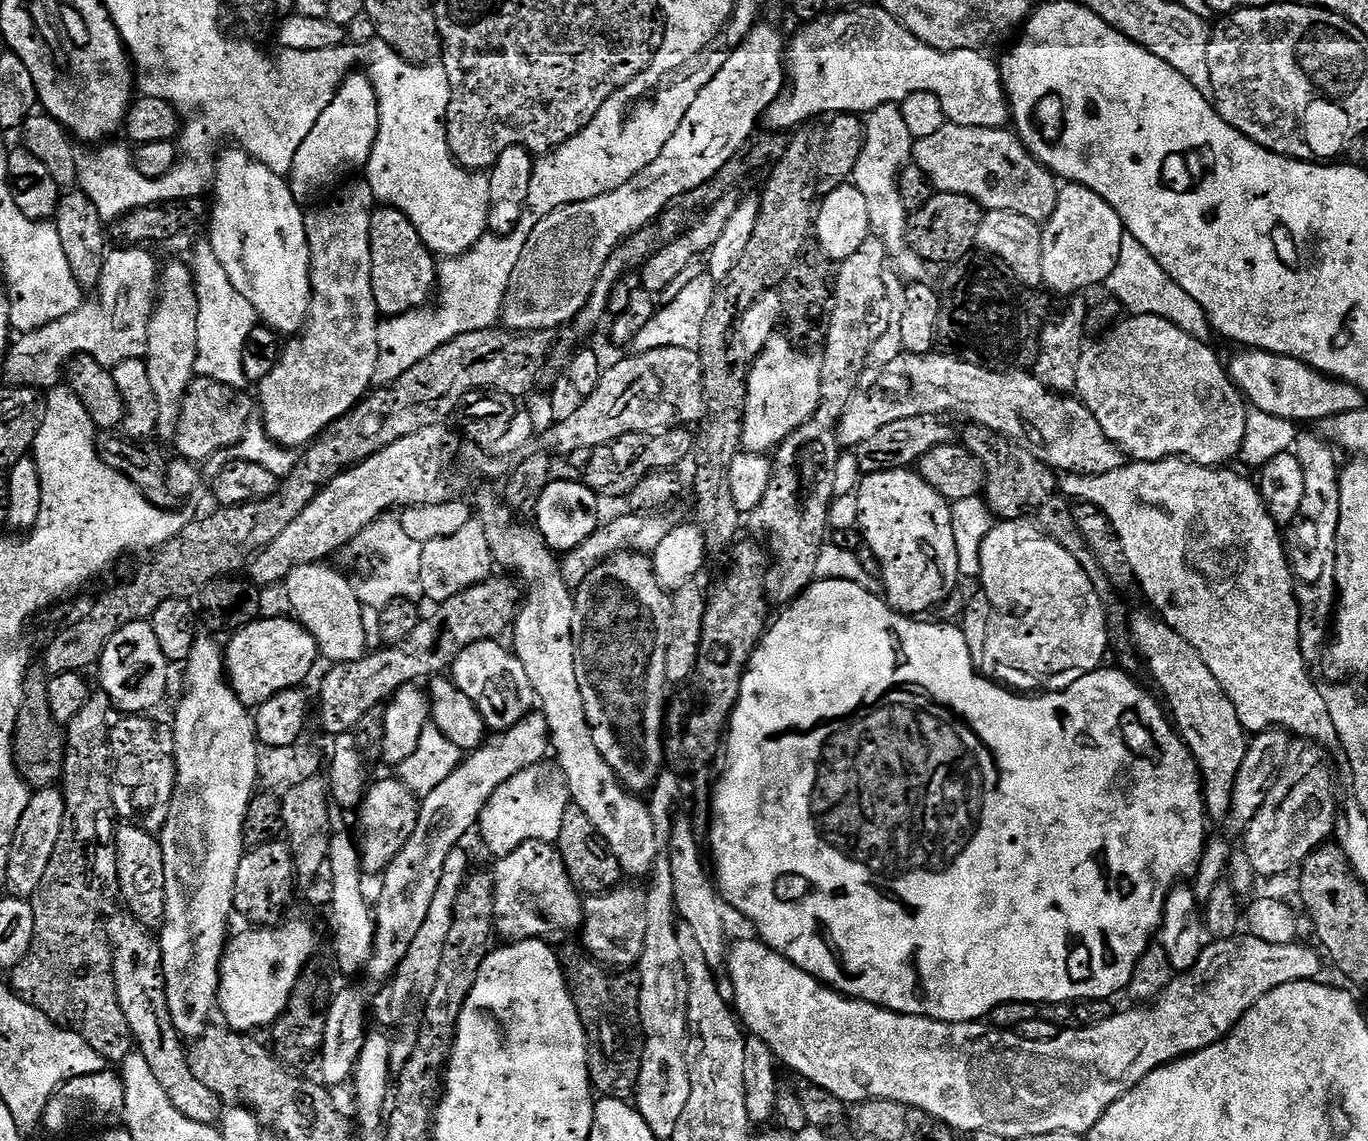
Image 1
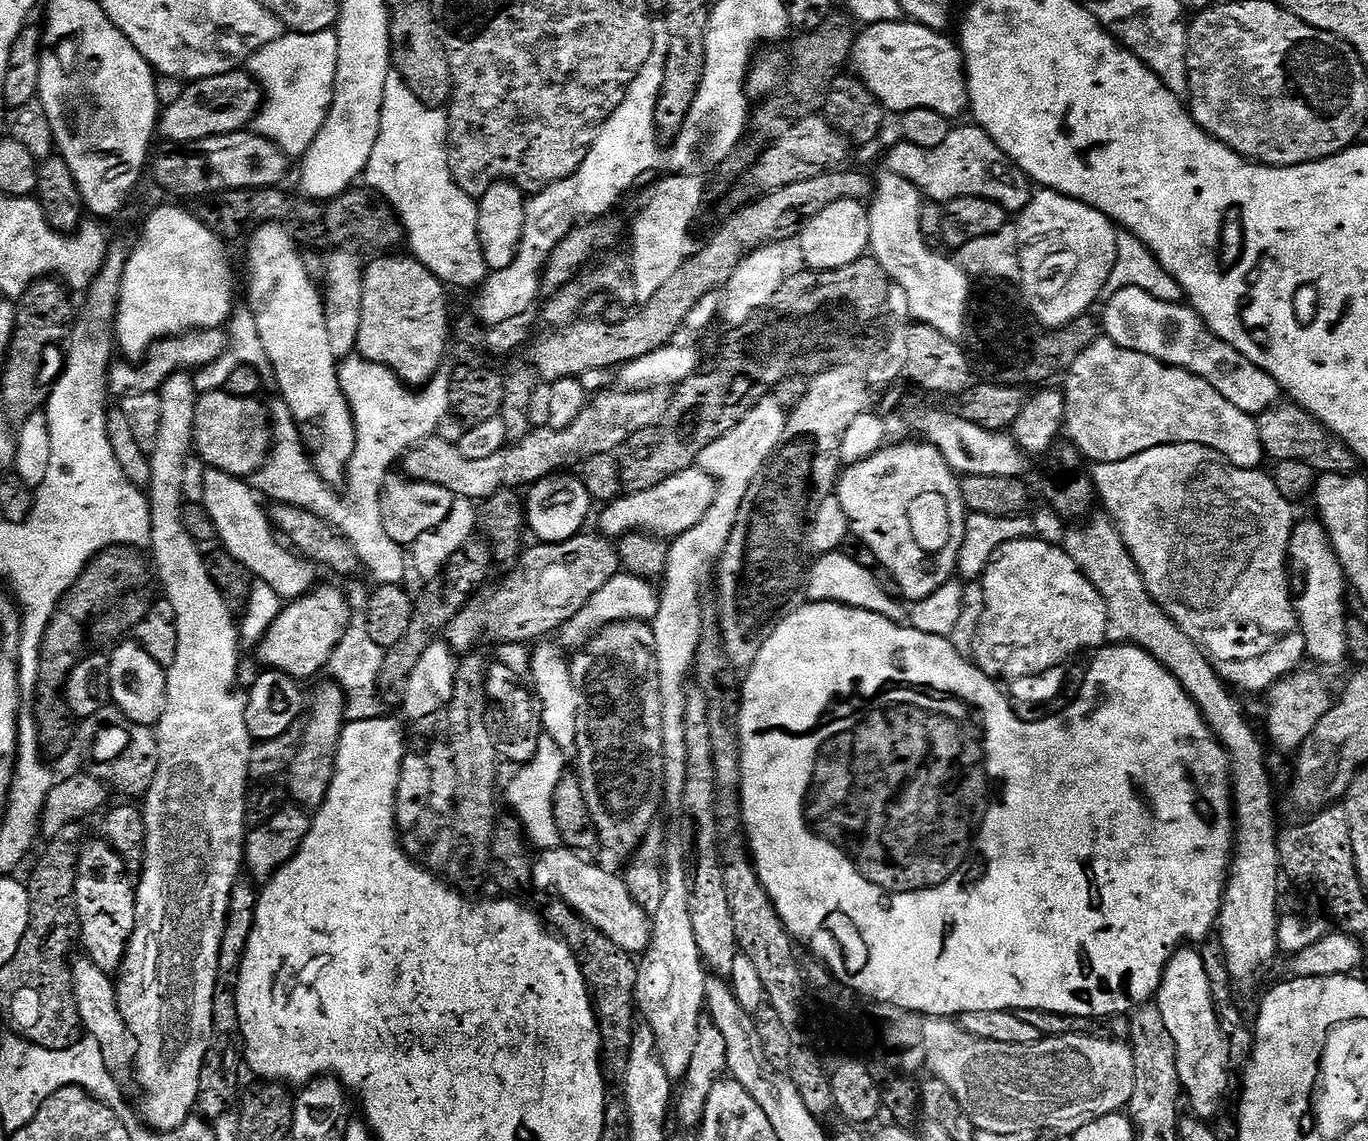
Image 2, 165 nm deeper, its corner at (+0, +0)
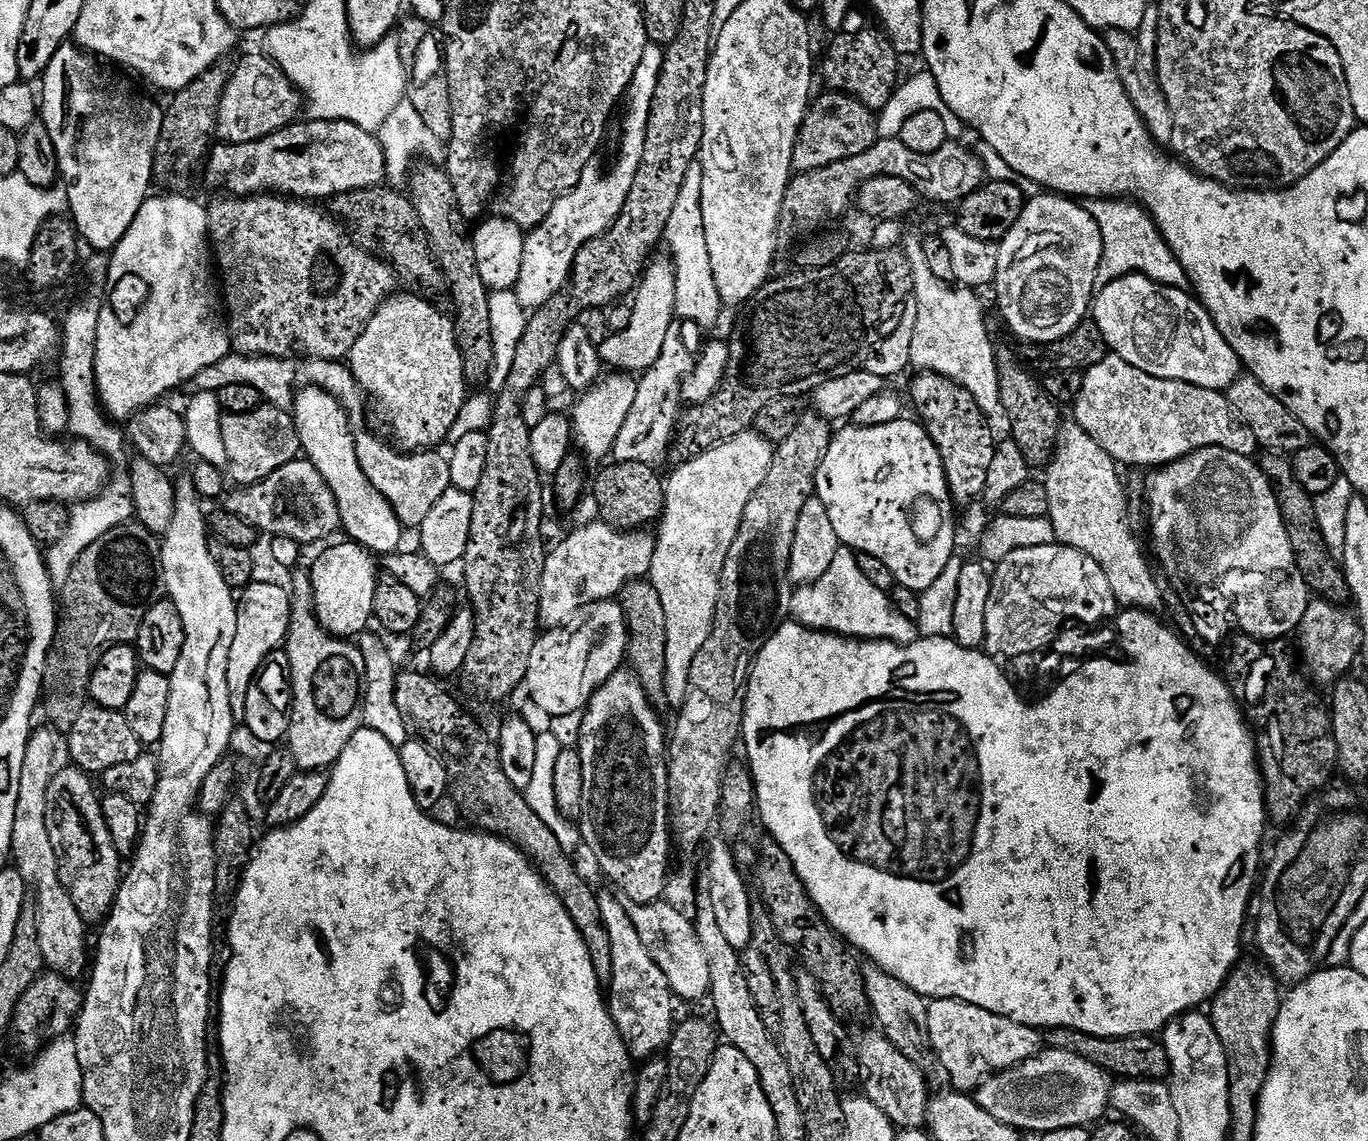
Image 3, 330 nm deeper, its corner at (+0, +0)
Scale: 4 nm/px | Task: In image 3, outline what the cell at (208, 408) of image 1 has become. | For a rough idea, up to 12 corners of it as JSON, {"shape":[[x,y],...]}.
{"shape":[[225,412],[227,475],[270,478],[302,452],[293,413]]}

